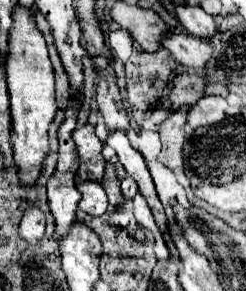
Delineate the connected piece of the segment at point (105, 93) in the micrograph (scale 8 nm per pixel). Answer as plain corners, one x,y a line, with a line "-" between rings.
98,69
100,83
98,83
98,107
102,113
102,119
106,123
106,129
124,129
128,131
128,117
122,111
122,97
114,83
114,79
108,75
106,69

